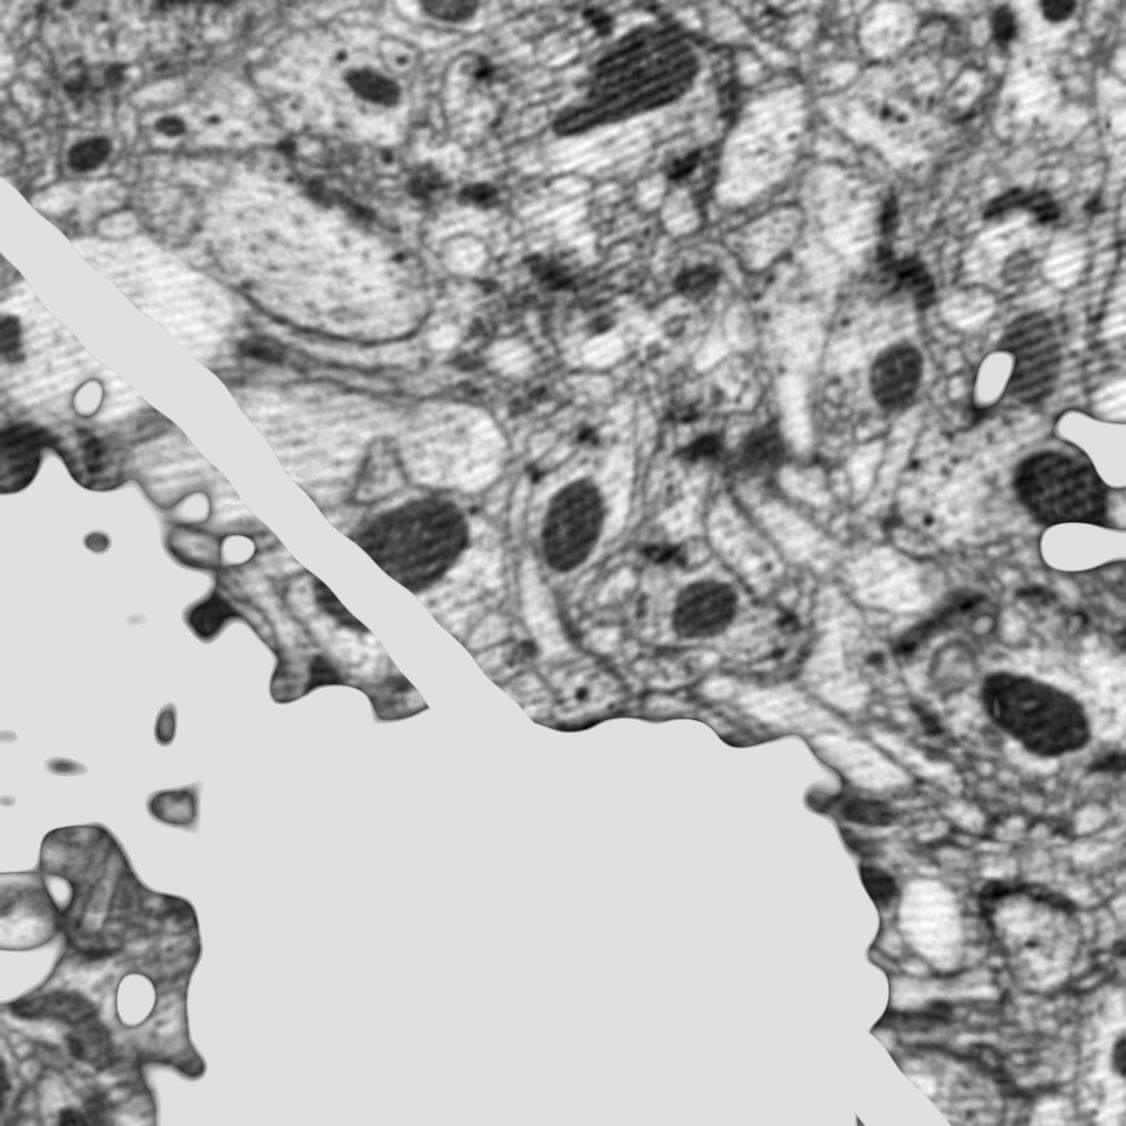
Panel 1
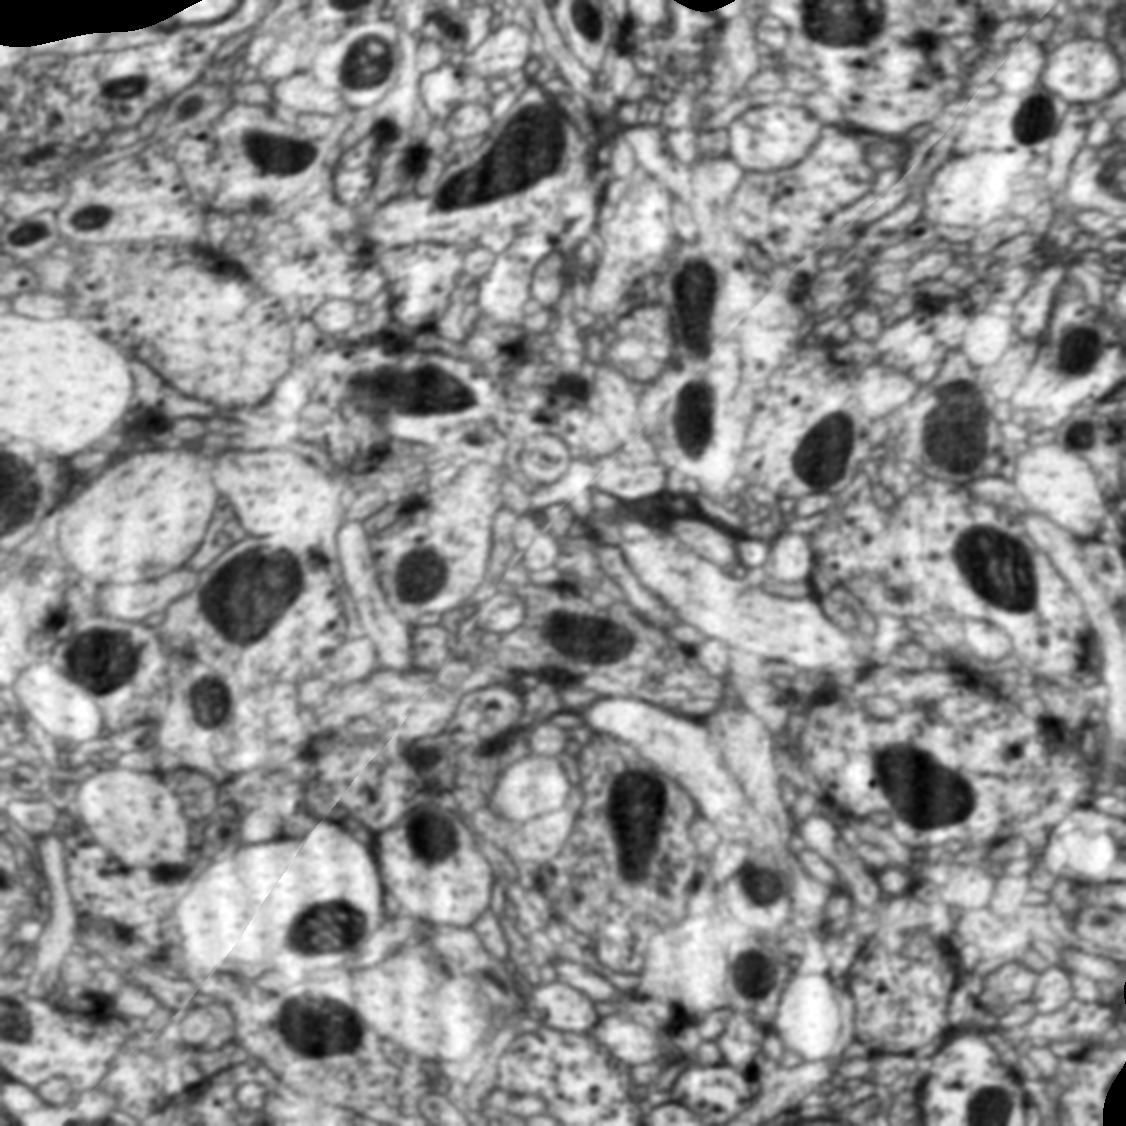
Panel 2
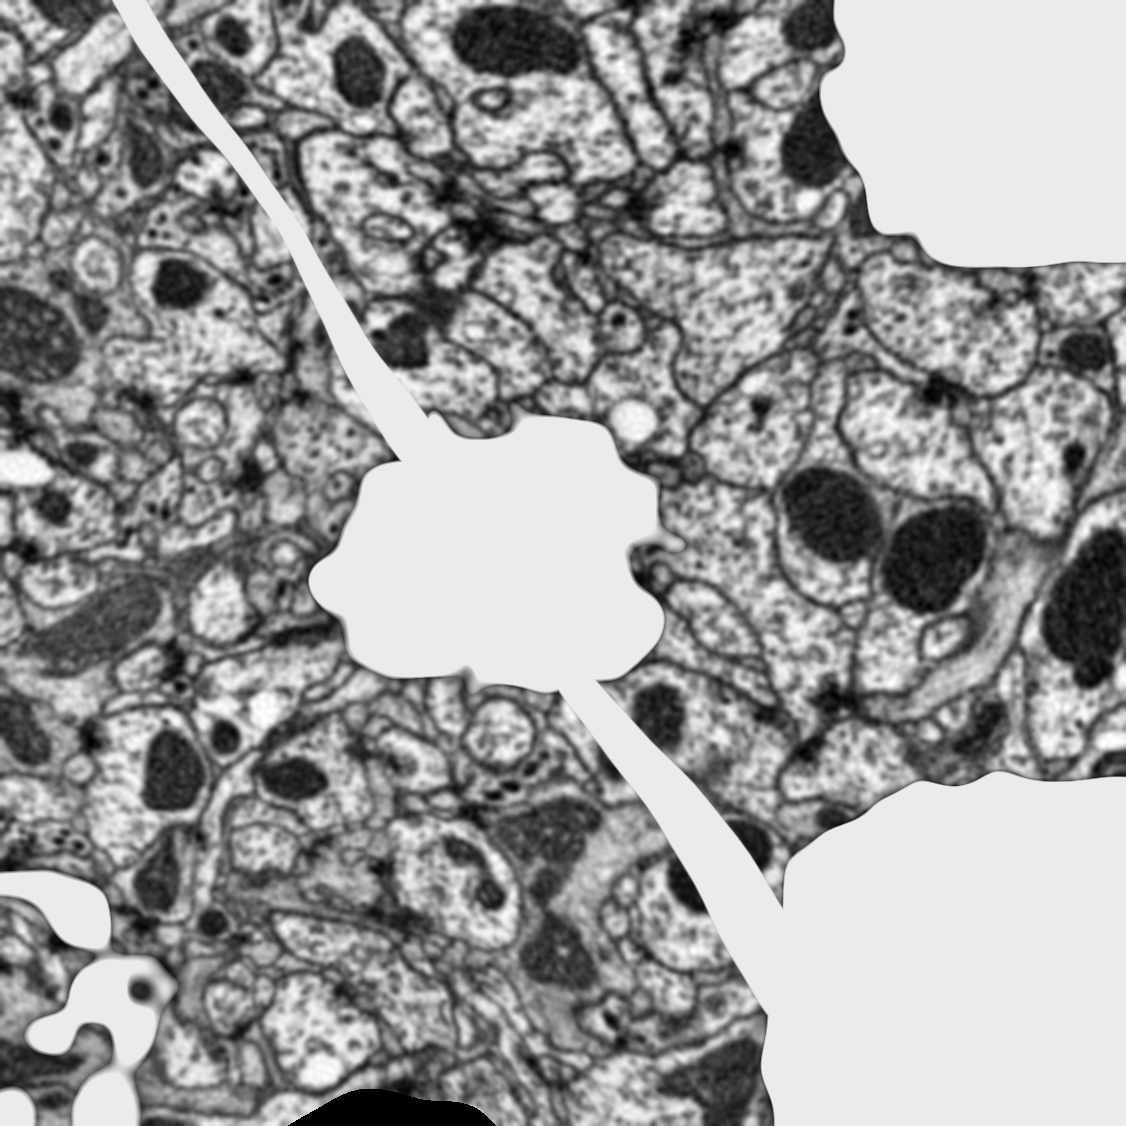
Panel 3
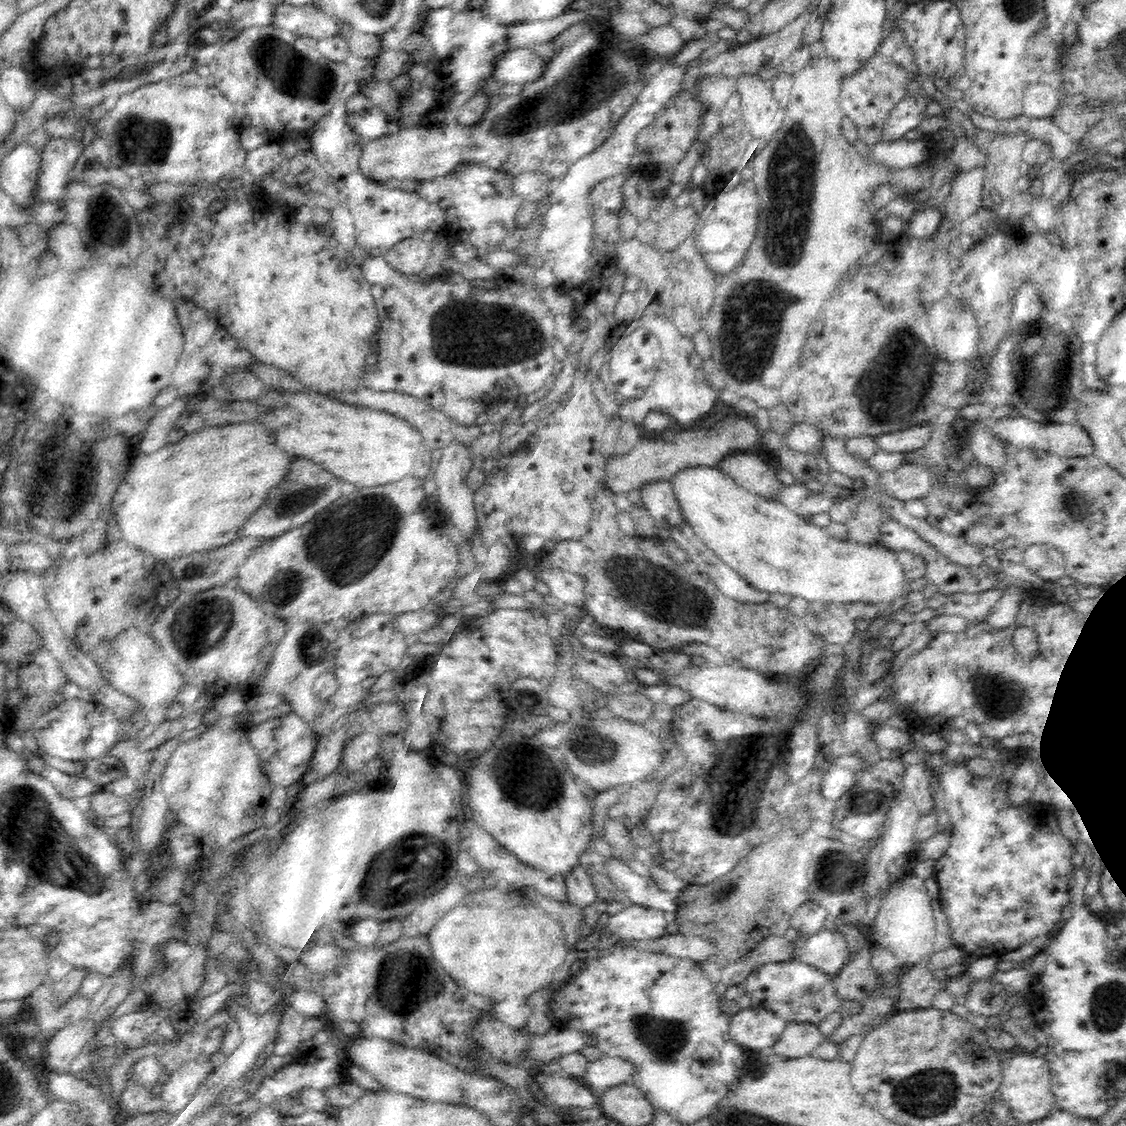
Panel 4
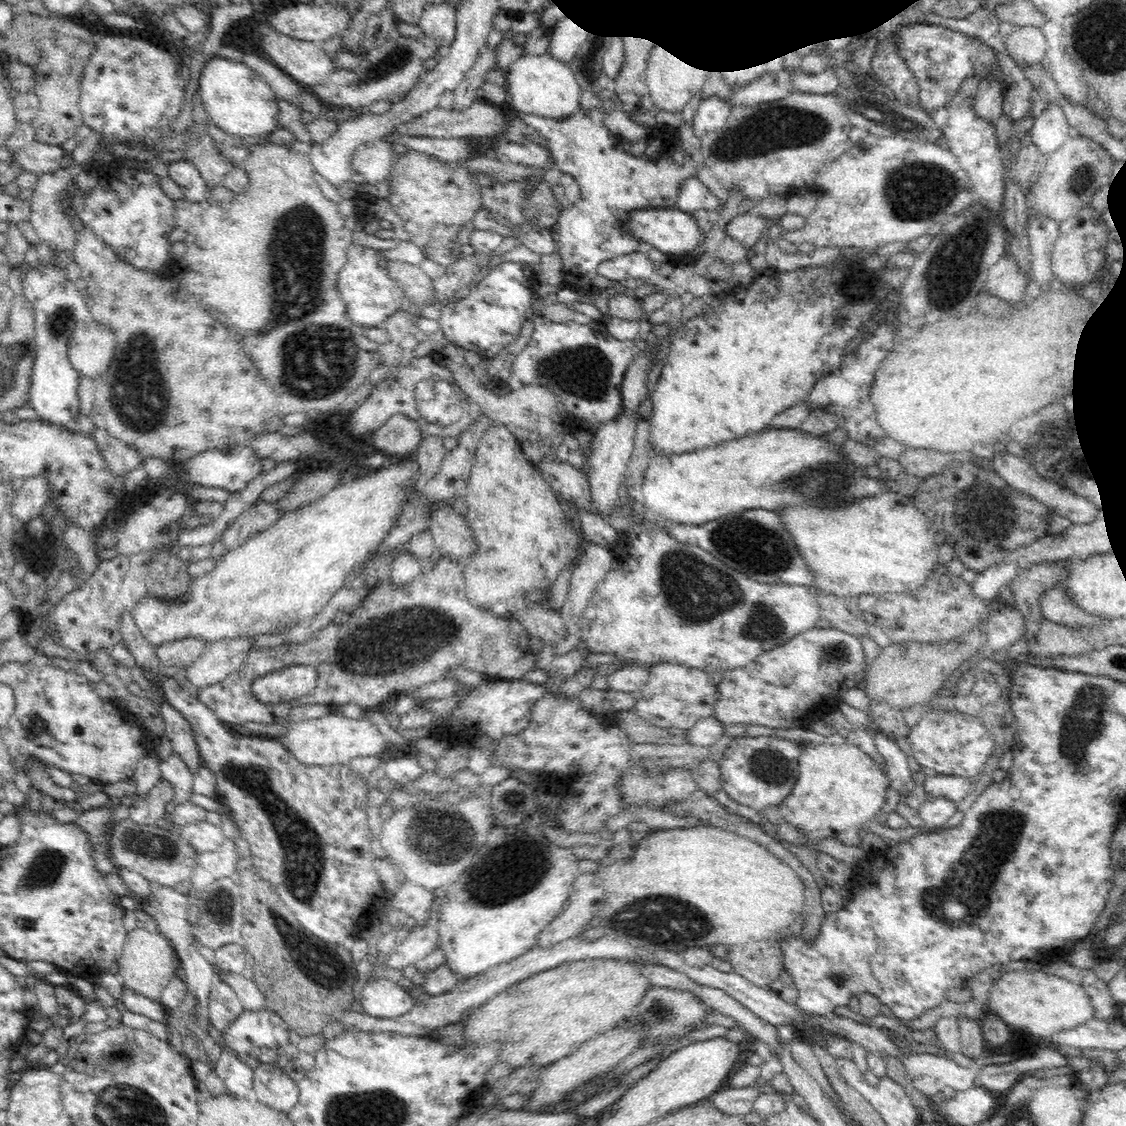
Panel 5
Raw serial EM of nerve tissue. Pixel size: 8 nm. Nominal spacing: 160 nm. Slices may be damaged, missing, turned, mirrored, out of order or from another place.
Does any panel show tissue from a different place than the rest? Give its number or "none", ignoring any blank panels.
3

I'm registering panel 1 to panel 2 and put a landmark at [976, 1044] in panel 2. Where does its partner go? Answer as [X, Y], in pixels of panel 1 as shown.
[1120, 985]

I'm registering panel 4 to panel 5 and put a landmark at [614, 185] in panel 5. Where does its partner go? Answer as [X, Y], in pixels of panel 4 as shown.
[426, 113]

